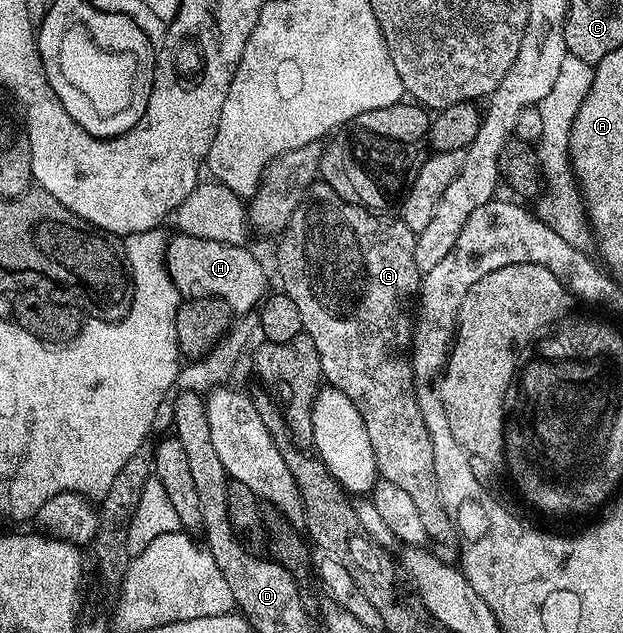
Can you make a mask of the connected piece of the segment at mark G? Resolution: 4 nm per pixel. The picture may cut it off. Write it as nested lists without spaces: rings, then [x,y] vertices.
[[[318,183],[315,188],[317,197],[314,200],[312,198],[306,199],[297,207],[291,222],[286,226],[283,235],[280,237],[280,240],[282,239],[281,249],[277,252],[277,268],[281,271],[282,285],[280,284],[280,287],[285,295],[291,298],[291,302],[295,302],[295,307],[299,310],[303,332],[310,336],[315,344],[315,349],[318,350],[321,356],[321,371],[324,379],[332,387],[339,389],[343,394],[347,394],[347,398],[351,398],[355,410],[359,410],[359,414],[363,414],[363,422],[367,426],[367,435],[371,438],[371,450],[375,450],[375,462],[377,463],[380,479],[399,486],[399,490],[403,490],[408,497],[413,499],[415,506],[419,509],[419,519],[423,522],[425,535],[430,541],[434,540],[437,544],[456,545],[459,540],[459,533],[453,527],[453,520],[443,506],[441,491],[435,482],[435,454],[431,454],[431,434],[427,430],[427,422],[423,422],[419,402],[415,398],[413,371],[409,361],[409,349],[413,343],[415,301],[421,291],[421,277],[423,275],[415,262],[417,233],[411,231],[400,219],[394,218],[394,220],[385,221],[385,218],[374,214],[360,203],[354,202],[352,199],[349,199],[350,201],[344,200],[339,193],[333,192],[331,185],[320,184]]]

